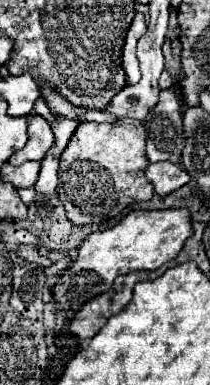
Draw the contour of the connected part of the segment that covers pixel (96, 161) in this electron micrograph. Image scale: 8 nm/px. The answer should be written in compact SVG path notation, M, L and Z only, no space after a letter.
M119 119L117 123L81 123L61 155L57 195L65 205L67 217L73 225L103 223L121 215L121 211L135 201L149 201L153 185L145 177L149 159L145 155L145 127L133 119Z

